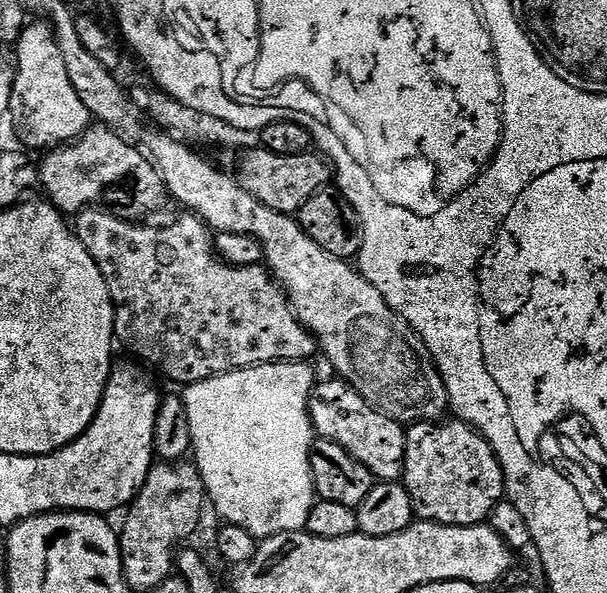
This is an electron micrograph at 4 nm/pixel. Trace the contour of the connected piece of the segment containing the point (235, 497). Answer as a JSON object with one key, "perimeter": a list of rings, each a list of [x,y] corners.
{"perimeter":[[[266,363],[256,367],[246,367],[240,371],[230,371],[217,377],[209,377],[200,383],[190,384],[187,392],[182,392],[183,404],[189,413],[189,429],[191,430],[191,445],[193,448],[193,462],[199,469],[199,475],[207,490],[208,500],[215,503],[215,511],[223,518],[224,524],[232,523],[249,534],[254,535],[256,540],[262,541],[271,535],[280,535],[286,531],[301,531],[306,528],[309,521],[311,508],[317,502],[313,477],[311,476],[311,449],[313,446],[313,426],[311,424],[311,392],[314,391],[317,376],[311,372],[312,364],[302,363]]]}

